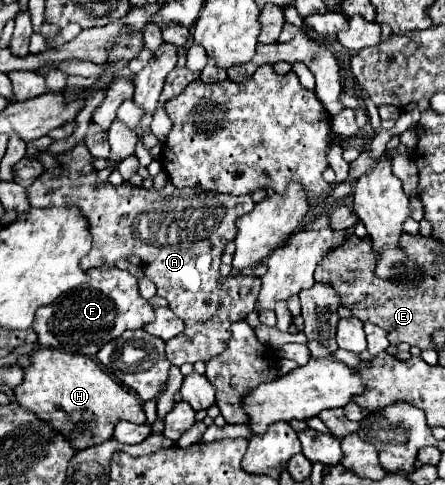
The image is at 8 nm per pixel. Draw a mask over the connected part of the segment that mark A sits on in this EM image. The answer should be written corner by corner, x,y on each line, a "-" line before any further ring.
81,141
77,146
75,146
71,151
60,154
56,157
56,164
52,164
50,166
50,162
42,162
42,166
44,166
44,172
34,180
34,184
32,186
28,186
26,188
26,196
28,196
28,202
30,202
30,206
38,206
38,208
48,208
48,206
66,206
66,204
76,204
78,208
80,208
80,212
90,220
90,232
92,232
92,238
94,238
94,244
92,244
92,250
90,250
90,254
88,256
84,256
82,258
82,262
80,262
80,266
82,266
82,270
88,270
88,268
94,268
94,266
102,266
104,262
116,262
118,258
128,258
128,256
132,256
132,254
136,254
136,256
140,256
140,258
144,258
144,272
146,272
146,277
148,277
154,284
156,288
158,288
158,296
162,296
162,298
166,298
168,300
168,304
170,304
170,310
178,316
178,318
182,318
184,320
184,336
176,336
176,338
172,338
172,340
168,340
166,342
166,358
174,364
174,366
182,366
184,362
190,362
190,364
194,364
194,362
198,362
198,360
202,360
202,362
208,362
208,358
212,358
212,356
216,356
216,354
220,354
224,348
226,348
226,342
230,340
230,324
232,322
236,322
236,320
244,320
246,316
248,316
248,312
252,312
254,310
254,304
256,304
256,296
258,296
258,292
260,292
260,278
255,276
247,276
243,274
239,274
239,278
222,278
220,276
220,272
218,272
218,266
220,266
220,256
222,256
222,250
224,250
224,246
236,236
236,220
240,218
240,216
244,216
244,214
248,214
252,208
254,208
254,200
250,198
250,196
238,196
238,198
234,198
232,194
218,194
218,192
208,192
208,190
202,190
202,188
176,188
170,180
166,182
166,186
164,186
164,190
158,190
158,188
150,188
150,190
146,190
146,188
138,188
138,186
132,186
132,184
128,184
128,182
124,182
124,184
120,184
120,186
112,186
110,182
100,182
98,180
98,174
96,174
96,168
92,165
93,157
85,146
84,142

